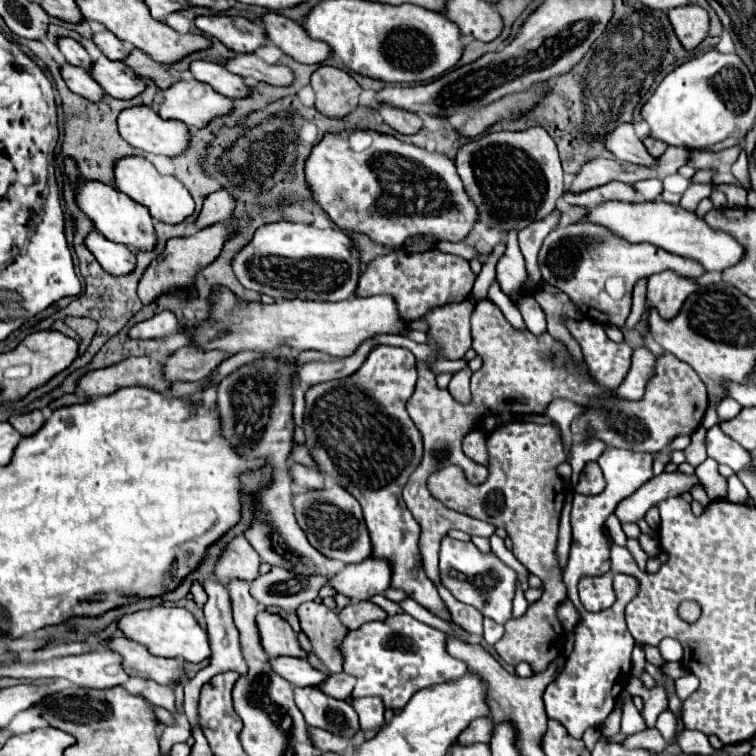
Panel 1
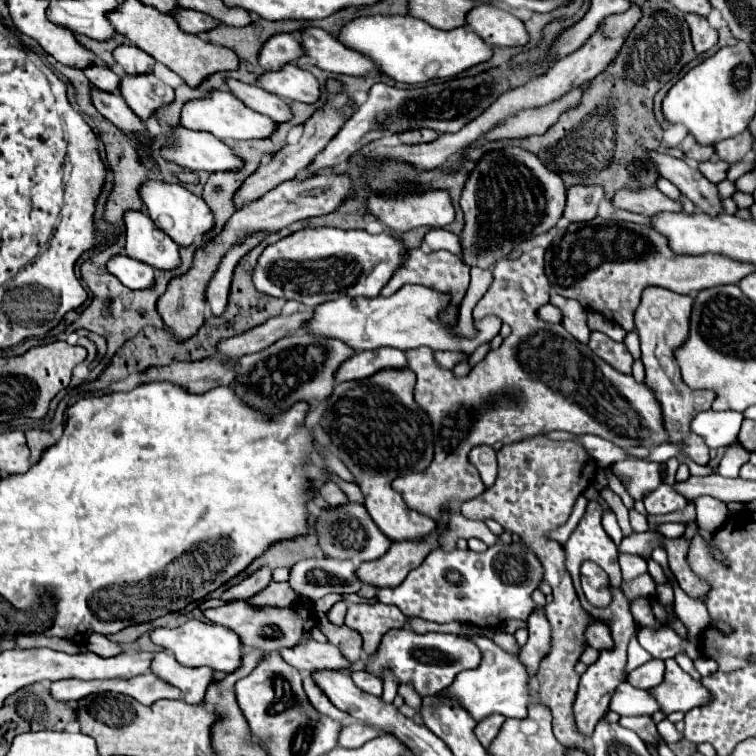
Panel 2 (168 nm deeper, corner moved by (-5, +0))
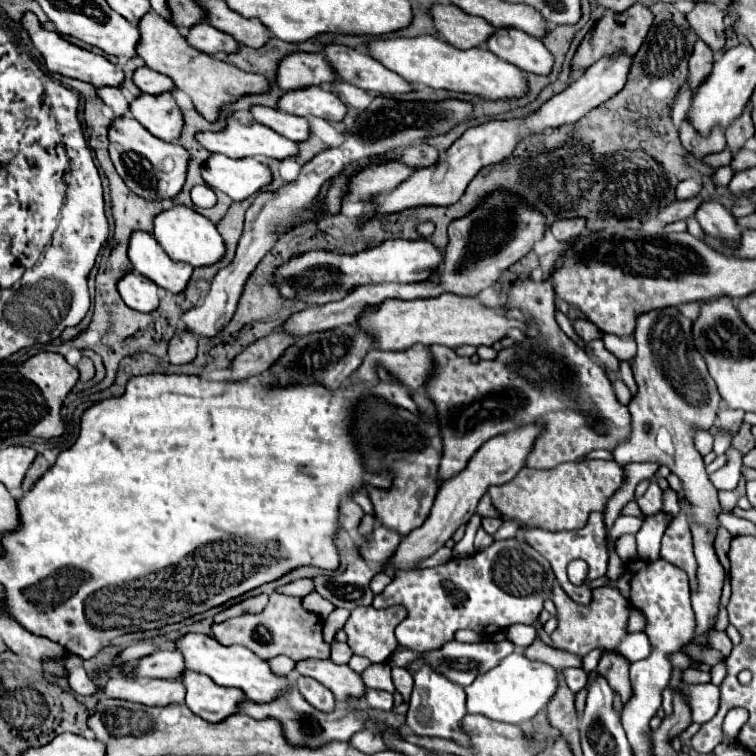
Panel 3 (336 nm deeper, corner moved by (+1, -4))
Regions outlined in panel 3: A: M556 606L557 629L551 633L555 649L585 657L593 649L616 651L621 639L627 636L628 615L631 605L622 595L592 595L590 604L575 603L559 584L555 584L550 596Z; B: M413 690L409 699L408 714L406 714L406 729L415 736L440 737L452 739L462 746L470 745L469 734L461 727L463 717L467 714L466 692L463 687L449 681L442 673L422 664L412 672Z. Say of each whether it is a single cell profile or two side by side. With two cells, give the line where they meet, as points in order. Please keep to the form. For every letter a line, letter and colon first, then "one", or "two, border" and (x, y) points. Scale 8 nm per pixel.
A: one
B: one

